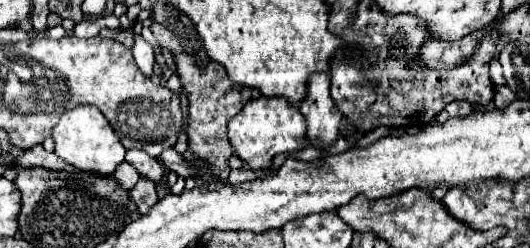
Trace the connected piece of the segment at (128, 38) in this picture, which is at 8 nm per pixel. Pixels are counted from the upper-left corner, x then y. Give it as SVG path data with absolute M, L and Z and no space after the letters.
M103 28L99 35L107 38L116 38L116 42L124 44L126 48L132 48L132 46L134 46L134 30L124 30L124 28Z

